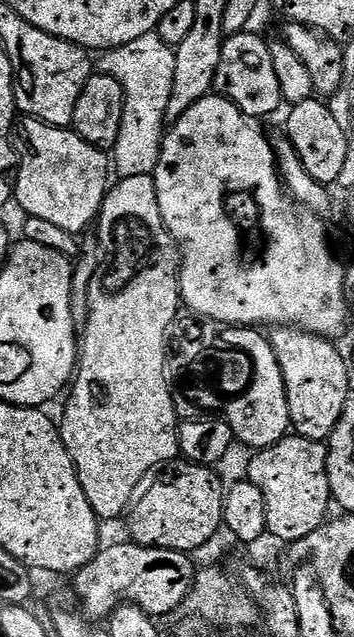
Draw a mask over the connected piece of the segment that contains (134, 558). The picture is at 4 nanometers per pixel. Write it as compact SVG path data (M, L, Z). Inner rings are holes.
M136 543L101 549L93 561L78 570L75 575L75 580L77 580L75 592L78 602L83 606L83 612L89 619L108 619L116 609L128 604L137 606L154 619L162 619L161 617L175 612L180 605L182 608L188 602L189 593L193 589L193 580L197 578L198 570L198 566L193 565L193 559L188 553L171 551L170 549L156 549Z

